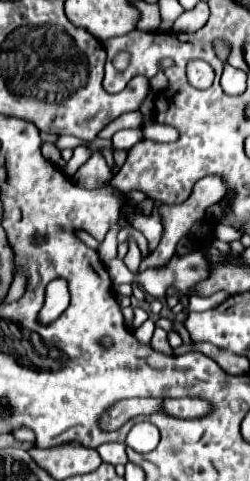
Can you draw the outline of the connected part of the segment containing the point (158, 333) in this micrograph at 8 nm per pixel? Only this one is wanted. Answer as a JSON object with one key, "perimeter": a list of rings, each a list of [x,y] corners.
{"perimeter":[[[155,327],[155,333],[153,333],[153,341],[151,341],[151,345],[153,345],[155,349],[163,351],[165,355],[171,355],[171,347],[169,347],[169,343],[167,343],[167,333],[165,333],[161,327]]]}

